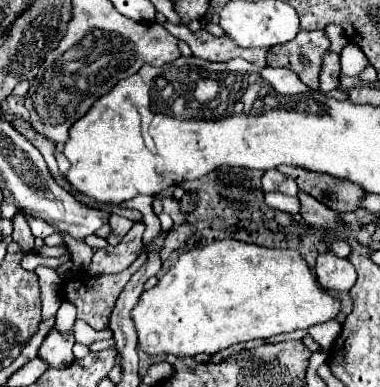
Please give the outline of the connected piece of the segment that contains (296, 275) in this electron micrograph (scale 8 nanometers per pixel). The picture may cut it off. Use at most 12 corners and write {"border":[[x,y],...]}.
{"border":[[299,251],[181,253],[133,315],[145,353],[213,355],[335,319]]}

